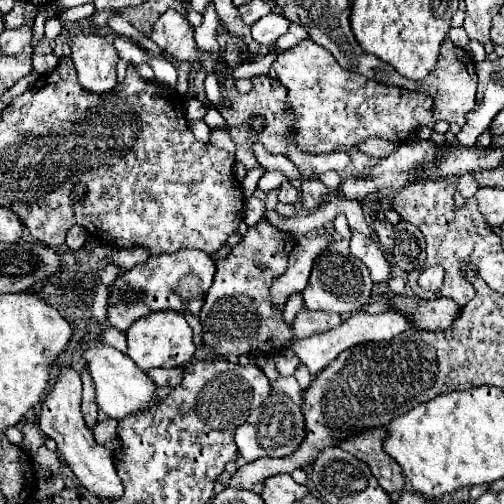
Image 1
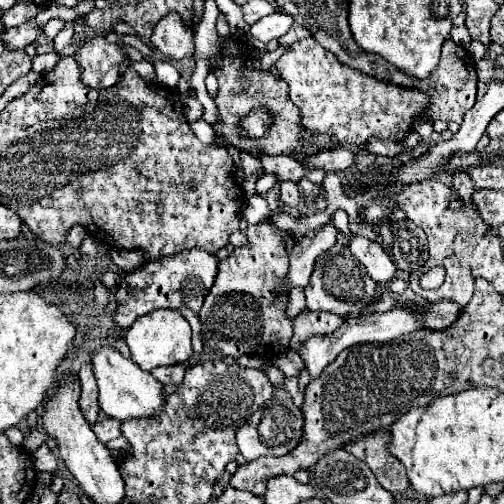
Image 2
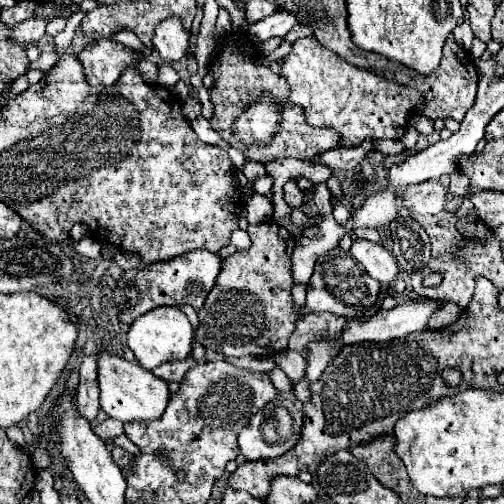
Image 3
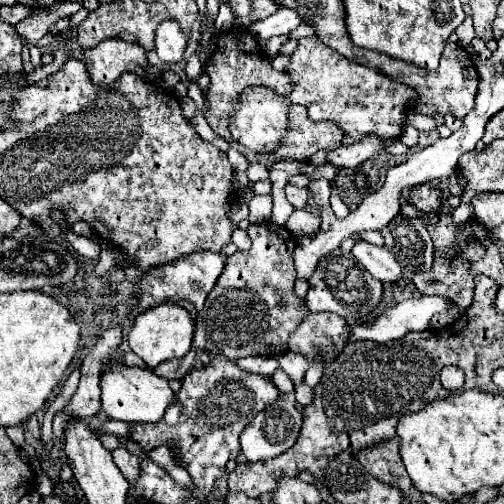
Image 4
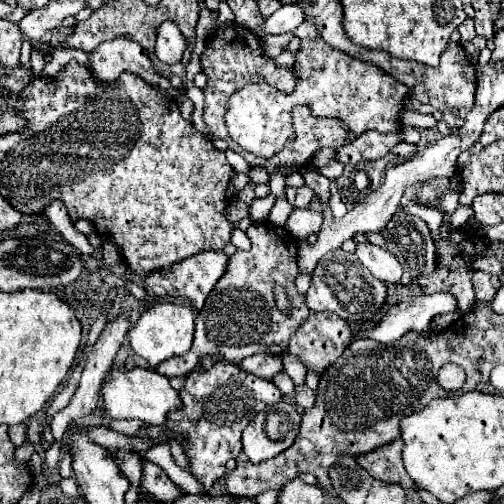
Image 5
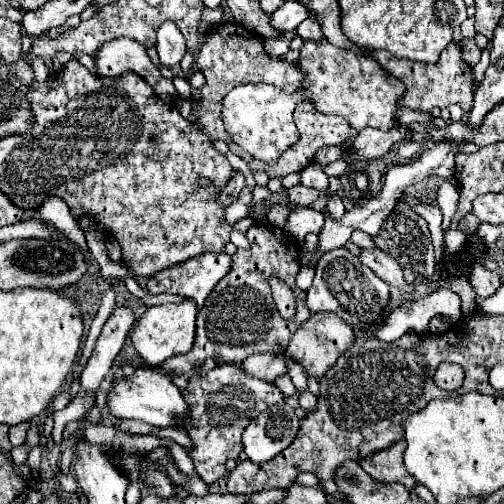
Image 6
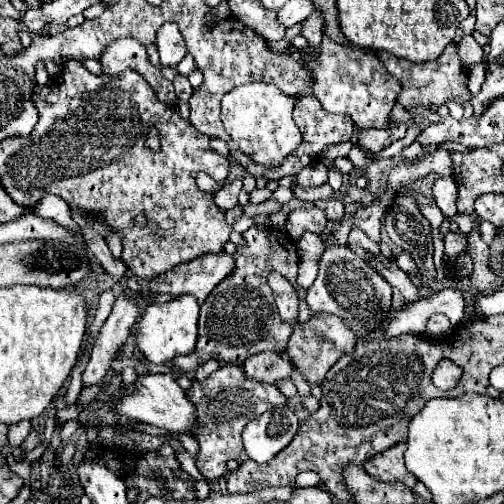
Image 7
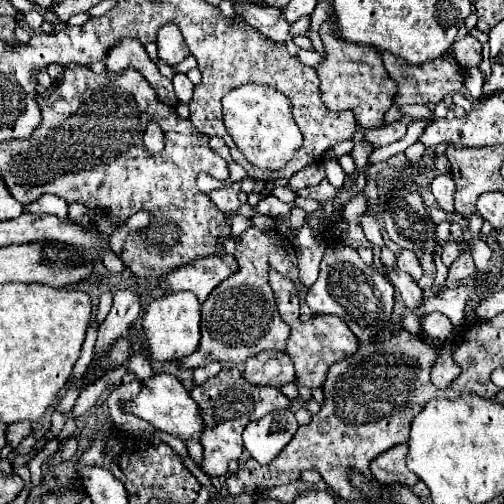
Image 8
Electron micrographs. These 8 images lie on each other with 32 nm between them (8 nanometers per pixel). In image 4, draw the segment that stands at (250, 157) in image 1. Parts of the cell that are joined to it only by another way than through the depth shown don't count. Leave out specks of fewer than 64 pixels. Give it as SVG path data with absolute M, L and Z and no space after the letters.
M250 164L248 170L246 170L246 174L248 174L250 182L260 182L260 180L268 178L268 170L262 164Z

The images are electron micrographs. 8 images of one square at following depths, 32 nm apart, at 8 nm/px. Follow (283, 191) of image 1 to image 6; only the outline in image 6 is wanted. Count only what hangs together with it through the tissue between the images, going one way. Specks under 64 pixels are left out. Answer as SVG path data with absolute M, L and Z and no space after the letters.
M294 186L288 192L290 192L290 200L298 206L310 206L316 198L330 198L332 196L330 188L316 190L316 188L306 188L306 186Z

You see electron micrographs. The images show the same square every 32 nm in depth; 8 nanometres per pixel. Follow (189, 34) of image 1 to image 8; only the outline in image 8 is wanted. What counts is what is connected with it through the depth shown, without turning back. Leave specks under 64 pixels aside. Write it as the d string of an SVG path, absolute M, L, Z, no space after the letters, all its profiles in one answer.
M168 24L168 28L160 28L156 44L158 44L158 56L168 66L180 64L190 54L180 30L174 24Z

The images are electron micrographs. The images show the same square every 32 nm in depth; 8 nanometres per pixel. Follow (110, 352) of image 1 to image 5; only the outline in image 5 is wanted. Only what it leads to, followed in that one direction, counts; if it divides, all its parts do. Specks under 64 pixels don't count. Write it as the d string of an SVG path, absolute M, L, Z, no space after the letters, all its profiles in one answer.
M134 368L134 370L114 370L110 380L102 386L104 394L104 408L112 418L124 418L124 420L142 420L144 424L166 424L168 422L168 412L172 408L184 408L180 404L180 394L170 386L170 380L166 376L160 376L156 370L144 370L144 368Z

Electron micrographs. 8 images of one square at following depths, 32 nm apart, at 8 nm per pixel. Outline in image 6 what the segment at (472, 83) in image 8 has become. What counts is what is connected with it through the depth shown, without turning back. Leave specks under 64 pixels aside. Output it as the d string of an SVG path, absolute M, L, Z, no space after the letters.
M483 49L480 61L472 67L473 73L473 89L476 91L480 82L483 79L485 71L490 63L490 51L488 49Z

